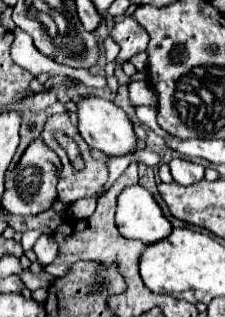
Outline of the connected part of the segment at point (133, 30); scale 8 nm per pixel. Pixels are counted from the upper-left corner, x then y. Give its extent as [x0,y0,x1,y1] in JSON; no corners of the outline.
[111,17,149,65]

